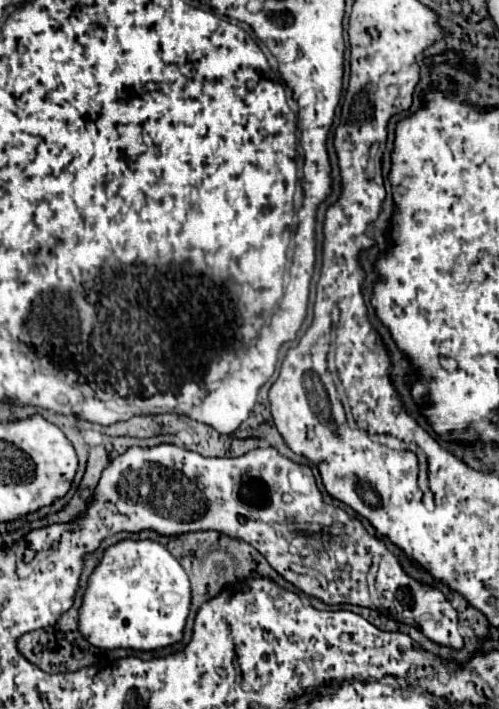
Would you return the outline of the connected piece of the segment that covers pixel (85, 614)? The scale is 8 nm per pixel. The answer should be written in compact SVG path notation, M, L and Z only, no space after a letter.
M120 540L108 546L88 578L88 588L78 610L78 632L96 648L132 648L156 650L182 640L190 608L190 582L180 562L168 552L166 546L154 540Z

